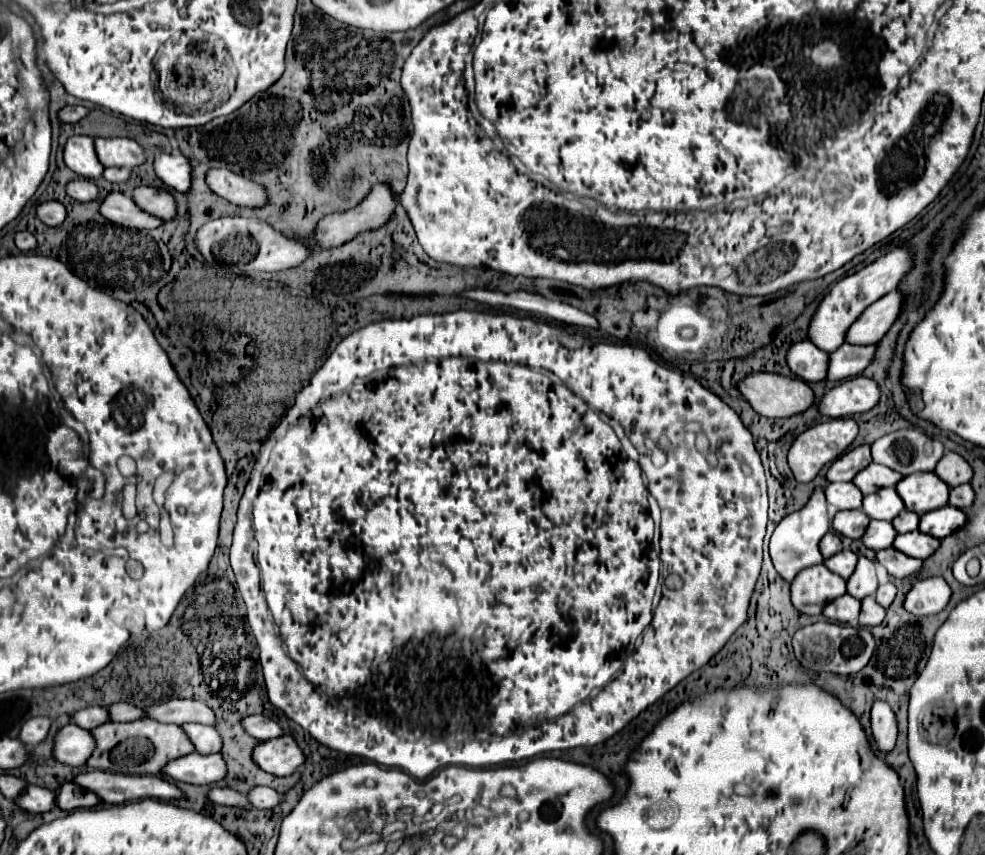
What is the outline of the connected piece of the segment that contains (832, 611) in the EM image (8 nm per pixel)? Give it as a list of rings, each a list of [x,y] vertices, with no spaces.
[[[844,594],[842,598],[836,598],[834,602],[830,602],[830,604],[824,608],[822,614],[824,614],[828,620],[832,620],[832,622],[856,626],[858,614],[860,614],[860,600],[852,598],[850,594]]]

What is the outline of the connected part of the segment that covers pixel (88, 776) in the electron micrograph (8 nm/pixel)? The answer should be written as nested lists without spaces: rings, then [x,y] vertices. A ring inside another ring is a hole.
[[[90,770],[78,774],[72,782],[96,794],[106,804],[124,804],[140,798],[158,798],[158,800],[180,798],[180,790],[176,788],[176,784],[170,784],[166,778],[152,774],[130,776]]]

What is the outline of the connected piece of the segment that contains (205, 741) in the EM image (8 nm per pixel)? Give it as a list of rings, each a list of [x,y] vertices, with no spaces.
[[[184,724],[182,730],[194,744],[198,754],[214,754],[220,752],[222,742],[214,726],[204,726],[204,724]]]

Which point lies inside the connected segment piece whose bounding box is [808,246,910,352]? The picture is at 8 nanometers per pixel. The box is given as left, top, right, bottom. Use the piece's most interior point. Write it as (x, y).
(846, 301)

